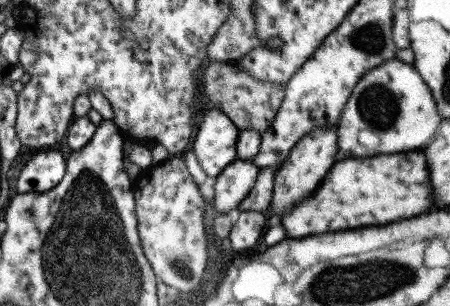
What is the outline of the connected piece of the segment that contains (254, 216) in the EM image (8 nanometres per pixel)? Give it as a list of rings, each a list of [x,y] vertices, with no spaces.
[[[239,211],[229,232],[231,249],[237,252],[252,252],[268,225],[267,215],[256,211]]]

